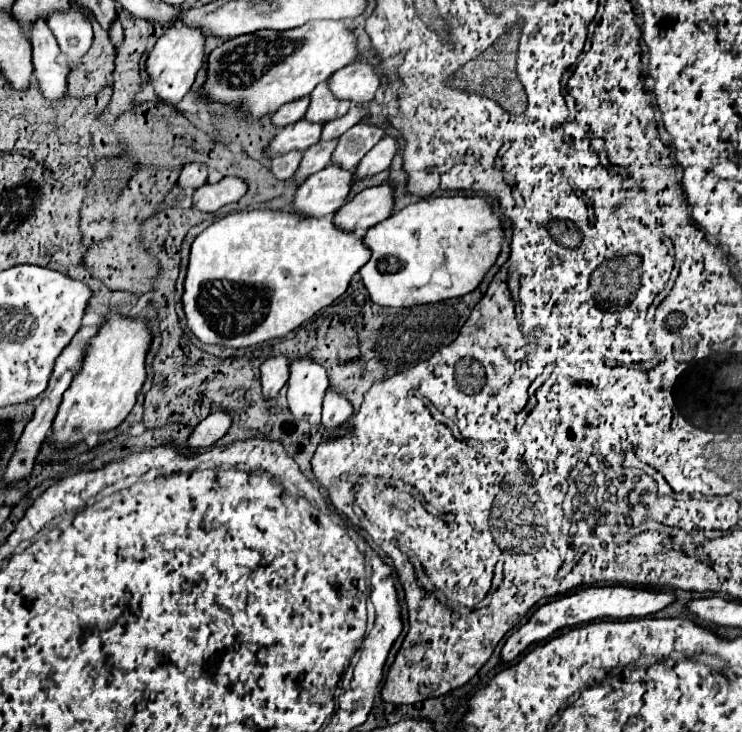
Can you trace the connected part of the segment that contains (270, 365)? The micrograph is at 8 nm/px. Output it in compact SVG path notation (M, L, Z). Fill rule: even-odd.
M277 354L267 358L261 364L261 384L263 384L263 396L275 398L277 392L285 386L289 378L289 362L285 356Z

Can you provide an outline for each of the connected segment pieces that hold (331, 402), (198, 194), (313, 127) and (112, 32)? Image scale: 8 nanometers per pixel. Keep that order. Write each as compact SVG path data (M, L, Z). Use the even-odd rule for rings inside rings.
M329 386L329 392L325 392L325 400L323 400L323 424L329 428L337 428L351 416L353 416L351 402Z
M225 176L217 184L205 184L195 190L193 194L193 208L201 212L215 212L217 208L237 202L241 196L245 196L247 184L245 180L237 176Z
M299 120L295 124L289 124L289 126L281 128L281 132L273 138L267 152L273 158L279 154L287 154L291 150L305 150L305 148L319 142L321 128L323 128L323 124L313 124L307 120Z
M117 20L117 24L113 24L113 28L109 28L109 38L111 38L113 48L119 50L121 44L123 44L123 26L121 26L119 20Z

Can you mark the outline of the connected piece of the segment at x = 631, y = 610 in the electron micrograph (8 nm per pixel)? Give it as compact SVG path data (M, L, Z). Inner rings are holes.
M587 586L583 590L577 590L569 596L563 596L559 600L551 600L543 606L539 606L535 610L535 614L527 620L527 624L523 624L517 632L513 632L507 642L503 644L501 650L501 658L505 662L513 662L527 646L541 642L545 638L549 638L553 632L561 630L563 626L575 626L575 624L585 624L585 622L593 622L593 620L601 620L601 618L615 618L615 620L623 620L623 618L643 618L649 614L655 614L663 608L667 608L669 604L673 604L677 600L677 596L673 592L653 592L653 590L645 590L645 588L629 588L629 586Z

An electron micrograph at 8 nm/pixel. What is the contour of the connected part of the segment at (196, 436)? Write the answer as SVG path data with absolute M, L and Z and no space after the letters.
M225 410L209 414L205 420L201 420L195 428L195 432L189 438L189 448L207 448L213 446L219 438L227 434L231 426L231 416Z

